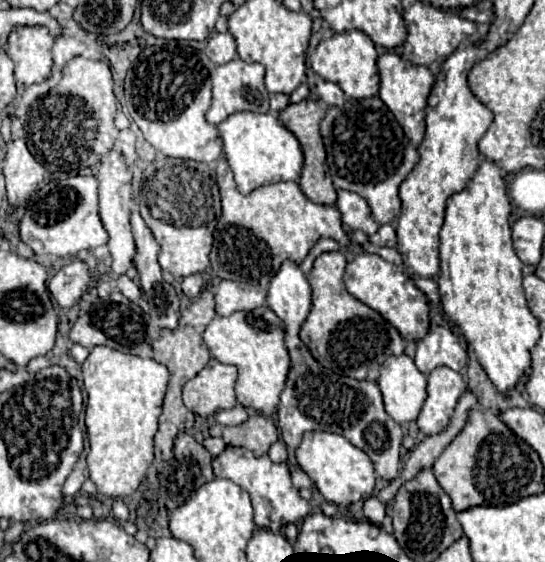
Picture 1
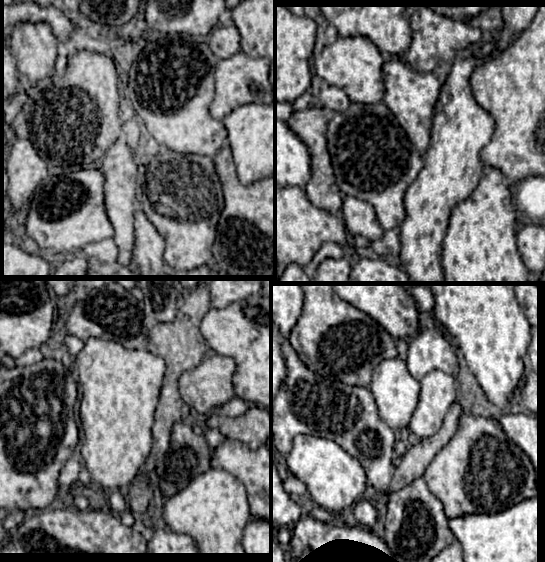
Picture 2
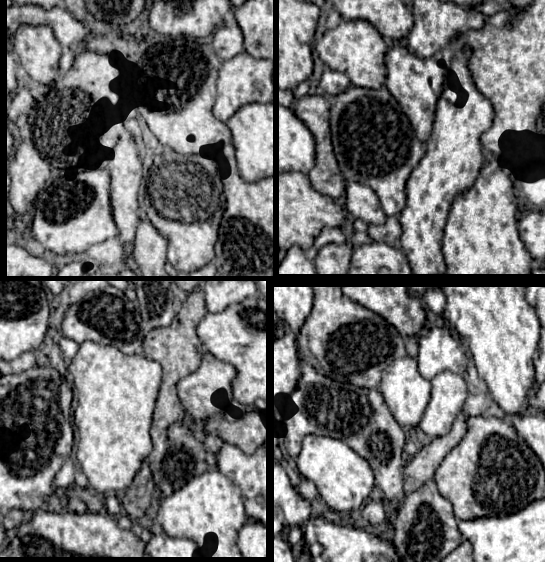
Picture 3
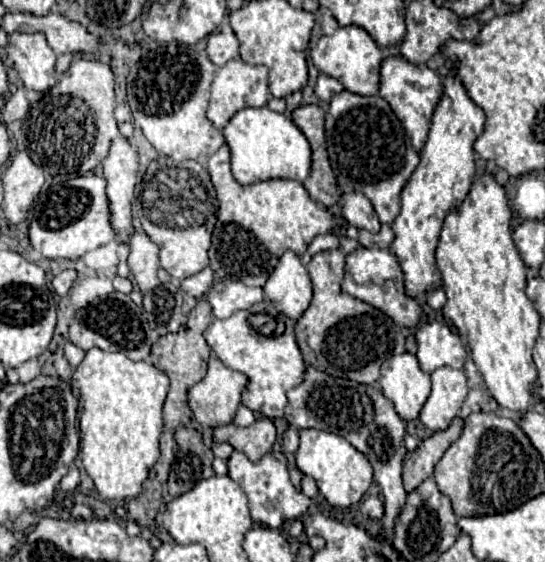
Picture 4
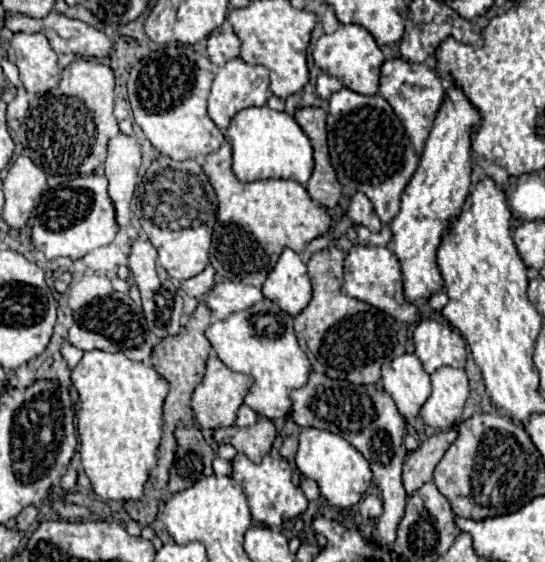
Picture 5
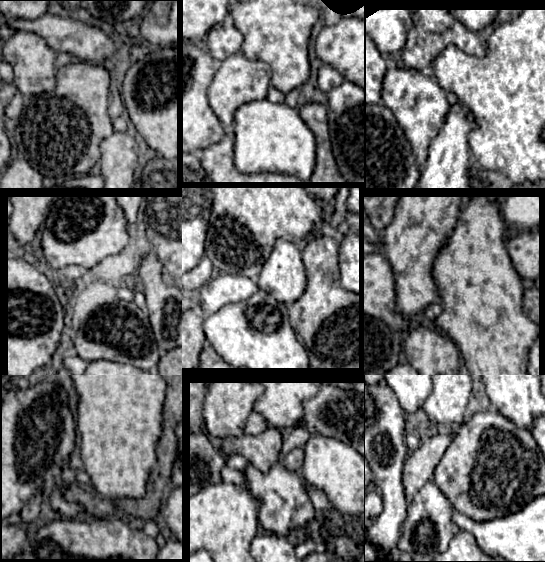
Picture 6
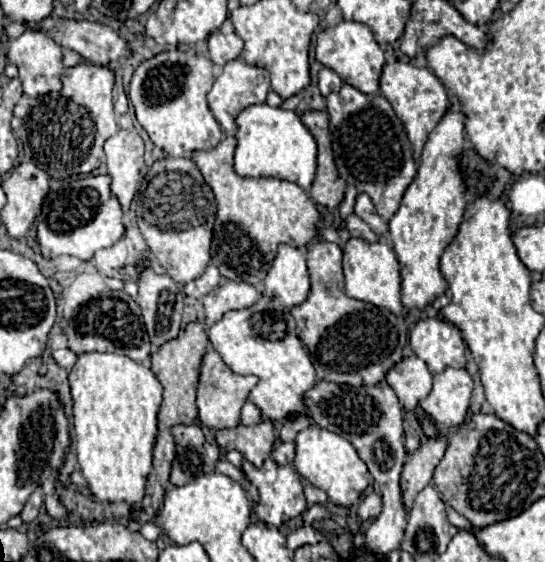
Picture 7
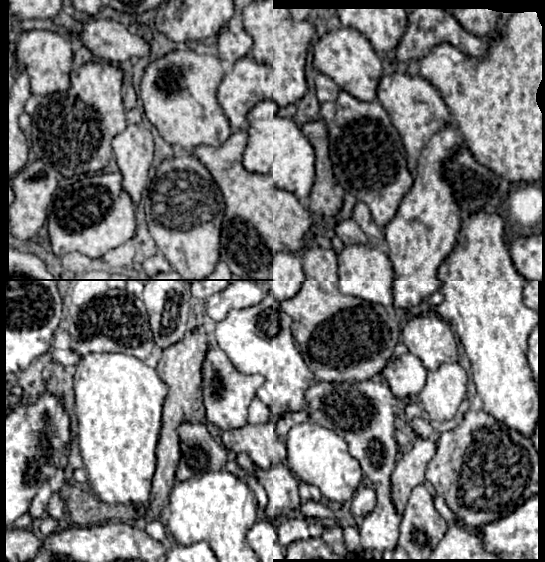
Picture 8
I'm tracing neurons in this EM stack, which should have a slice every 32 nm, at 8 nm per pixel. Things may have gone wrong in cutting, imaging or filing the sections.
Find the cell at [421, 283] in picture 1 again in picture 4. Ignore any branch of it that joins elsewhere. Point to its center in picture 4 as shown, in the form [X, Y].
[437, 298]

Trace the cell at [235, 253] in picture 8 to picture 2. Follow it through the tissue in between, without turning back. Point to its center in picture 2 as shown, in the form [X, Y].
[261, 223]

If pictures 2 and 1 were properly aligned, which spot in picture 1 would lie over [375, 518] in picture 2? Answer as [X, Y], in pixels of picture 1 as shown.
[383, 513]

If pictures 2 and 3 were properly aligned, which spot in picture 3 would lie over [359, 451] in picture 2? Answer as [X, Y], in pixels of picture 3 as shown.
[368, 451]

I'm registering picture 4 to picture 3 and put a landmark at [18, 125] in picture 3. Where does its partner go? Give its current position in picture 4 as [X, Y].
[12, 131]

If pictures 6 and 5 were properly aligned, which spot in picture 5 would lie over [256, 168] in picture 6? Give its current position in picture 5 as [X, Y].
[255, 173]

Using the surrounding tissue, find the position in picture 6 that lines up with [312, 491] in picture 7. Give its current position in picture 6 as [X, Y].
[319, 499]

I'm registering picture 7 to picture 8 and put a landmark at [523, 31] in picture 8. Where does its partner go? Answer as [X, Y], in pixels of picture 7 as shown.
[527, 22]

